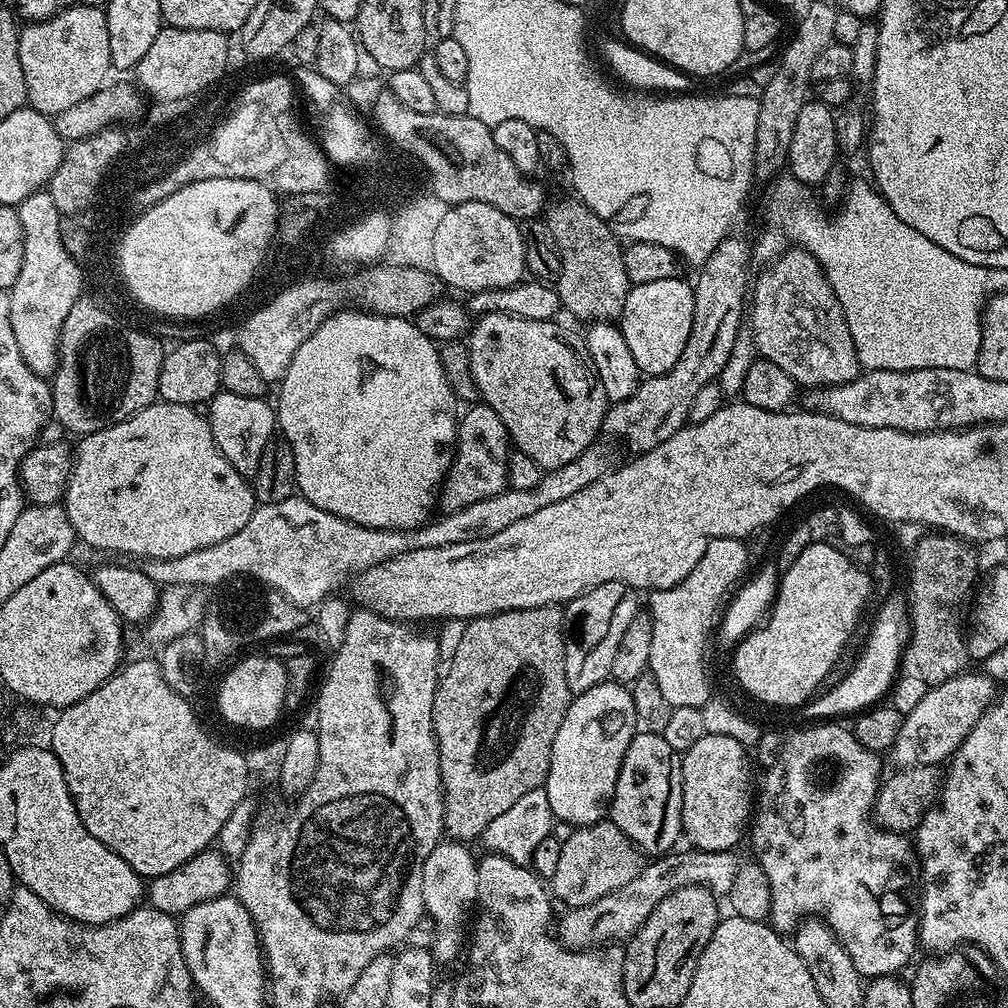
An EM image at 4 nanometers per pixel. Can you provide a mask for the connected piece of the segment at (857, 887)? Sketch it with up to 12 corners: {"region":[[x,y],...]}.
{"region":[[763,733],[750,840],[771,927],[861,977],[918,952],[920,862],[874,829],[877,753]]}

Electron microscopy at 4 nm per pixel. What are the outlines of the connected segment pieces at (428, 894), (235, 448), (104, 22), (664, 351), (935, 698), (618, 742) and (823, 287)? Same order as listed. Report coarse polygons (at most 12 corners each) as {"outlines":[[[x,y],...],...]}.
{"outlines":[[[441,842],[422,866],[427,919],[440,937],[437,961],[460,952],[448,928],[477,903],[477,857],[464,842]],[[223,390],[207,422],[230,466],[255,476],[278,428],[264,398]],[[68,7],[19,31],[27,103],[50,118],[111,69],[107,13]],[[692,284],[629,287],[618,327],[645,377],[670,371],[694,322]],[[982,672],[929,687],[889,758],[939,765],[996,696]],[[627,683],[577,695],[546,781],[568,826],[601,823],[638,731]],[[795,246],[750,296],[753,345],[801,387],[860,367],[820,263]]]}

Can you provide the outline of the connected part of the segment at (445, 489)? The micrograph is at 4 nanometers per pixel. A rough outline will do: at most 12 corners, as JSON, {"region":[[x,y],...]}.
{"region":[[489,404],[461,415],[441,513],[501,496],[510,437]]}

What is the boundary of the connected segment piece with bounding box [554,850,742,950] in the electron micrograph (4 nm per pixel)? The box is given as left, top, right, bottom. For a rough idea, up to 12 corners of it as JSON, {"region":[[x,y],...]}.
{"region":[[669,851],[626,886],[568,908],[555,935],[583,950],[627,942],[682,886],[727,897],[741,857]]}

